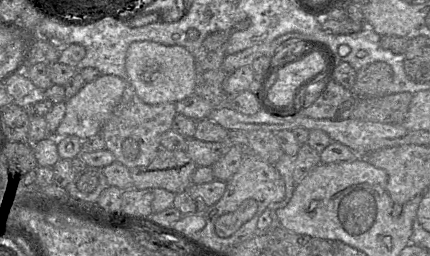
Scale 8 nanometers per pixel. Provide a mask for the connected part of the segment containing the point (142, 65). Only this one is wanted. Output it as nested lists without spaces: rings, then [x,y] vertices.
[[[135,41],[127,50],[125,68],[127,85],[130,84],[138,97],[147,104],[176,103],[194,94],[196,84],[194,57],[183,46],[164,45],[153,41]]]

